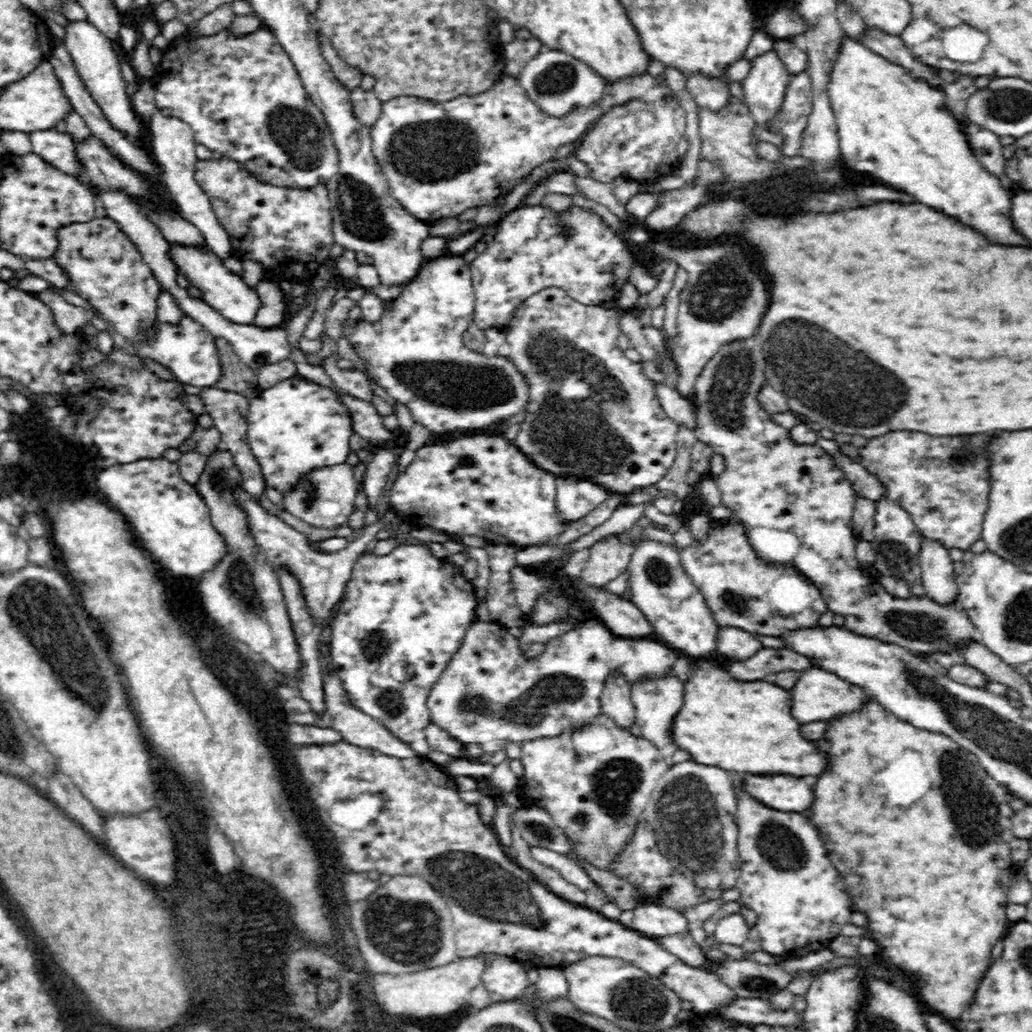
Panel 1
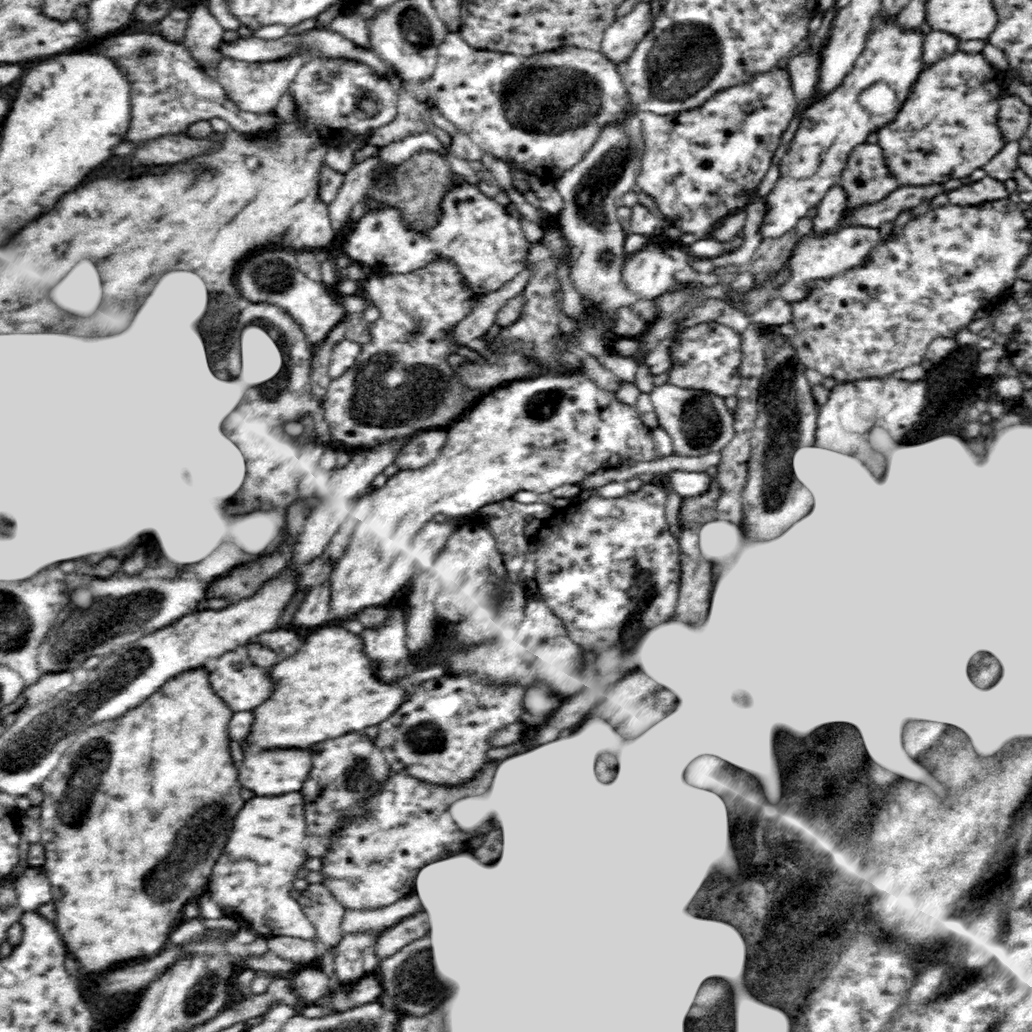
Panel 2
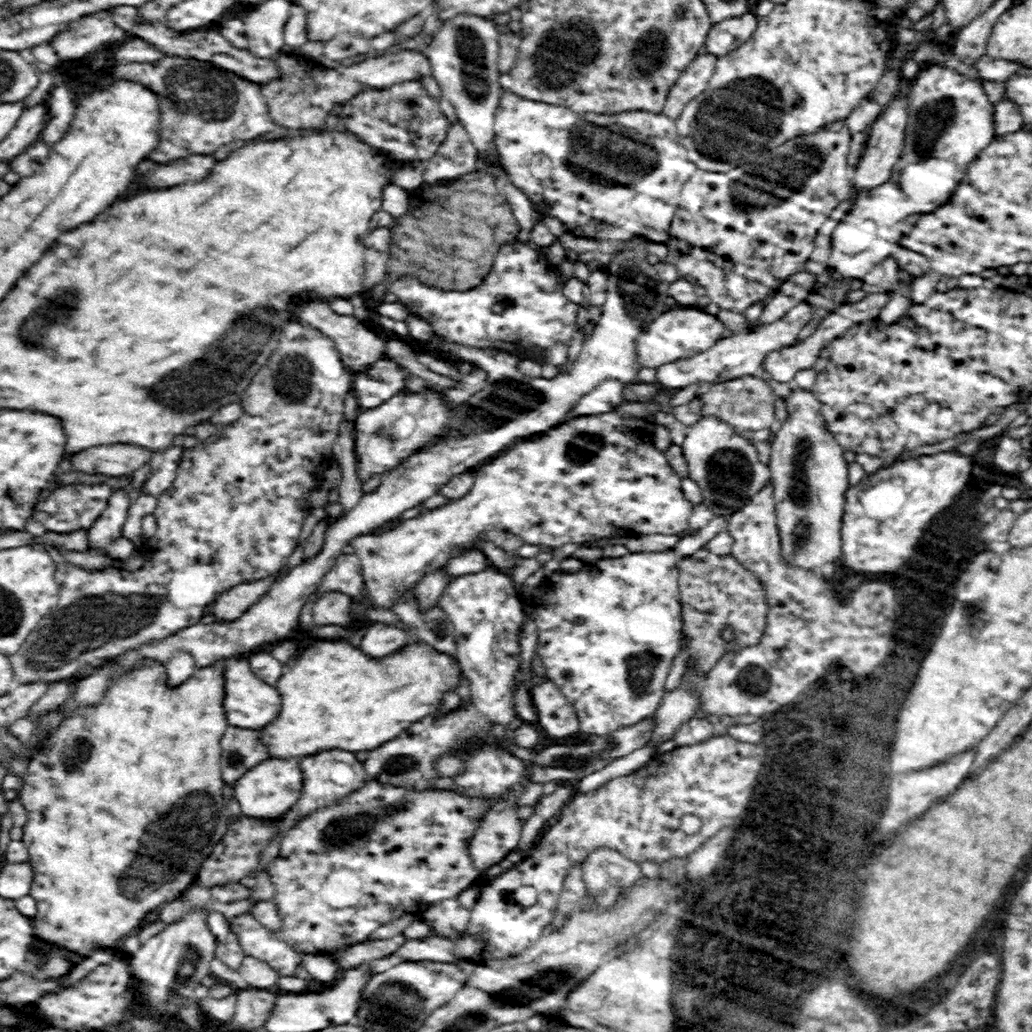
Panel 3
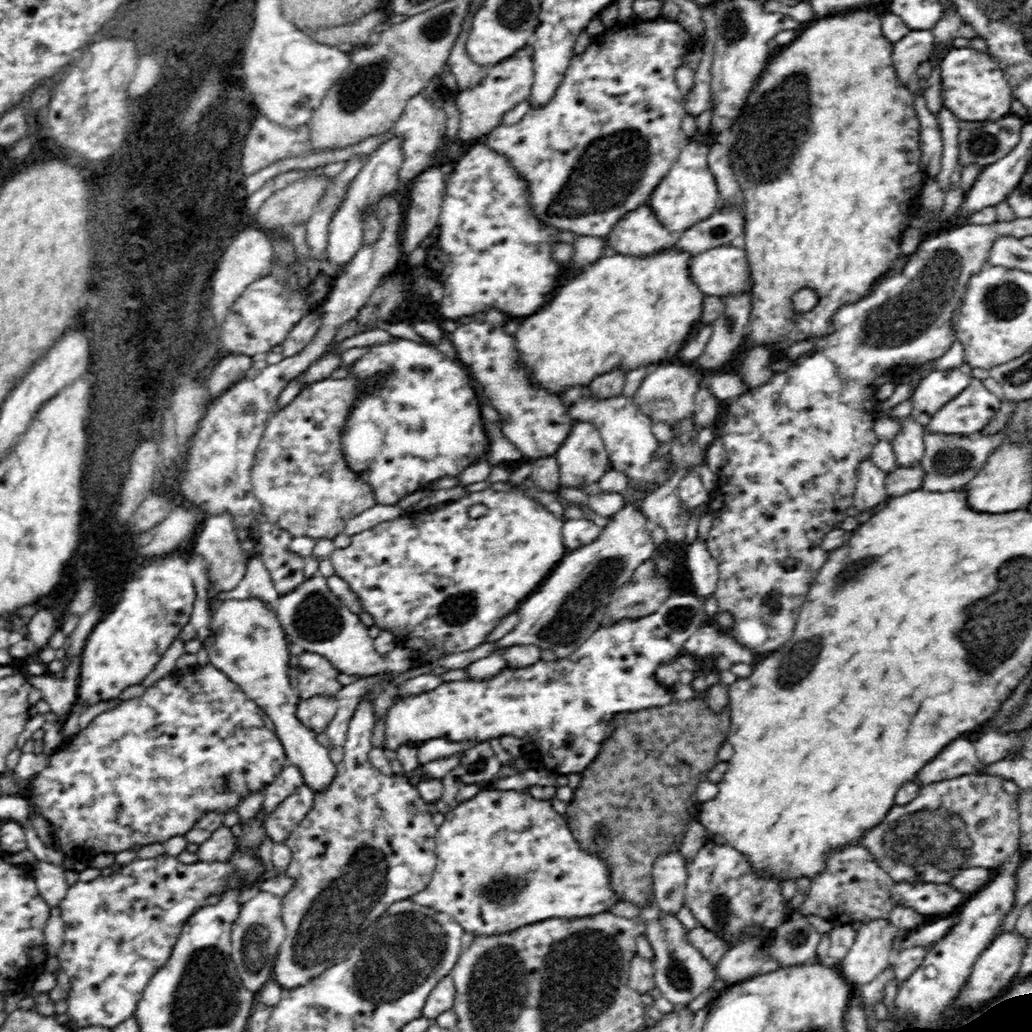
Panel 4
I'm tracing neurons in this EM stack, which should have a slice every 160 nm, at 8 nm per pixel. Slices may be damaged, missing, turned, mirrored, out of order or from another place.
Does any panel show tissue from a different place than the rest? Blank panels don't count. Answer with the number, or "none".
none

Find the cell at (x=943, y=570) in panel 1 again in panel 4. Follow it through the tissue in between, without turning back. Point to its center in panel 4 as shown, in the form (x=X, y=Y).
(x=908, y=443)

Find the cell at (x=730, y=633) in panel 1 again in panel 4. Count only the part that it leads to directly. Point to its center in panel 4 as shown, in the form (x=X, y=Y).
(x=666, y=393)

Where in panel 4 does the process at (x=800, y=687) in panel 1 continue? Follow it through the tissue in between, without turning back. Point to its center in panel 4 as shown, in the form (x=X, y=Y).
(x=721, y=271)

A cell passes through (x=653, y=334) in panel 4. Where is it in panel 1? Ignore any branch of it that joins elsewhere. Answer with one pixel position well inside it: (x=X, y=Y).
(x=746, y=728)

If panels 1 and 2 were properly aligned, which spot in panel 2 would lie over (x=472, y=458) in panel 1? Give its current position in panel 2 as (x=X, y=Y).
(x=533, y=408)

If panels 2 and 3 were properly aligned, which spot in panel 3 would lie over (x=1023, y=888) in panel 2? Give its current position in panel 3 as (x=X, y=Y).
(x=1005, y=979)

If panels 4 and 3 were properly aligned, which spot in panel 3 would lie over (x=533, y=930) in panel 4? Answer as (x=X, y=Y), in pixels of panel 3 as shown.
(x=598, y=110)

